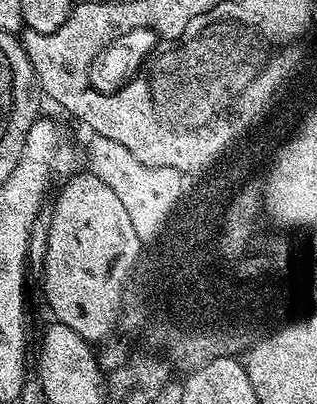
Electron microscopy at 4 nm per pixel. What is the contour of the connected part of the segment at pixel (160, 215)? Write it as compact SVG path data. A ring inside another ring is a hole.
M90 133L87 138L83 152L88 173L103 180L120 198L121 204L128 210L129 220L133 223L140 243L157 240L181 199L184 175L175 168L145 165L117 141L106 139L100 134Z

